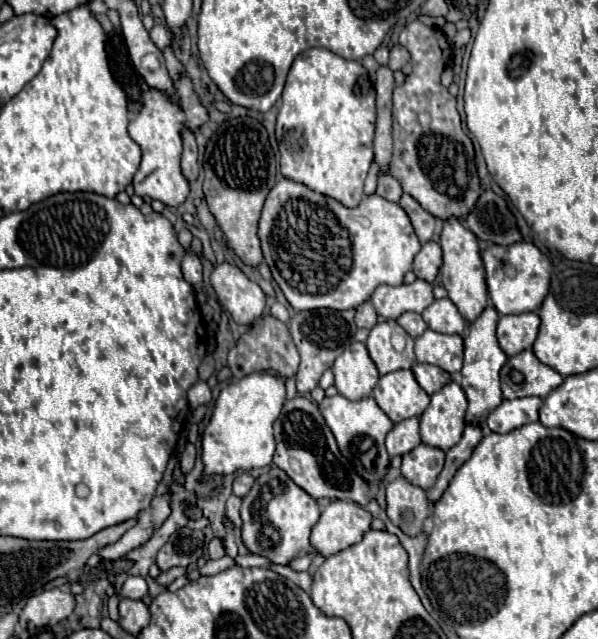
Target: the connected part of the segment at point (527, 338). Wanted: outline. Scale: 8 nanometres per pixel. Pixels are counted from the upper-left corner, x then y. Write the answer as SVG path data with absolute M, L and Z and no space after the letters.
M526 312L518 316L500 316L498 322L498 342L506 356L516 356L524 350L532 350L540 326L540 318L536 312Z

